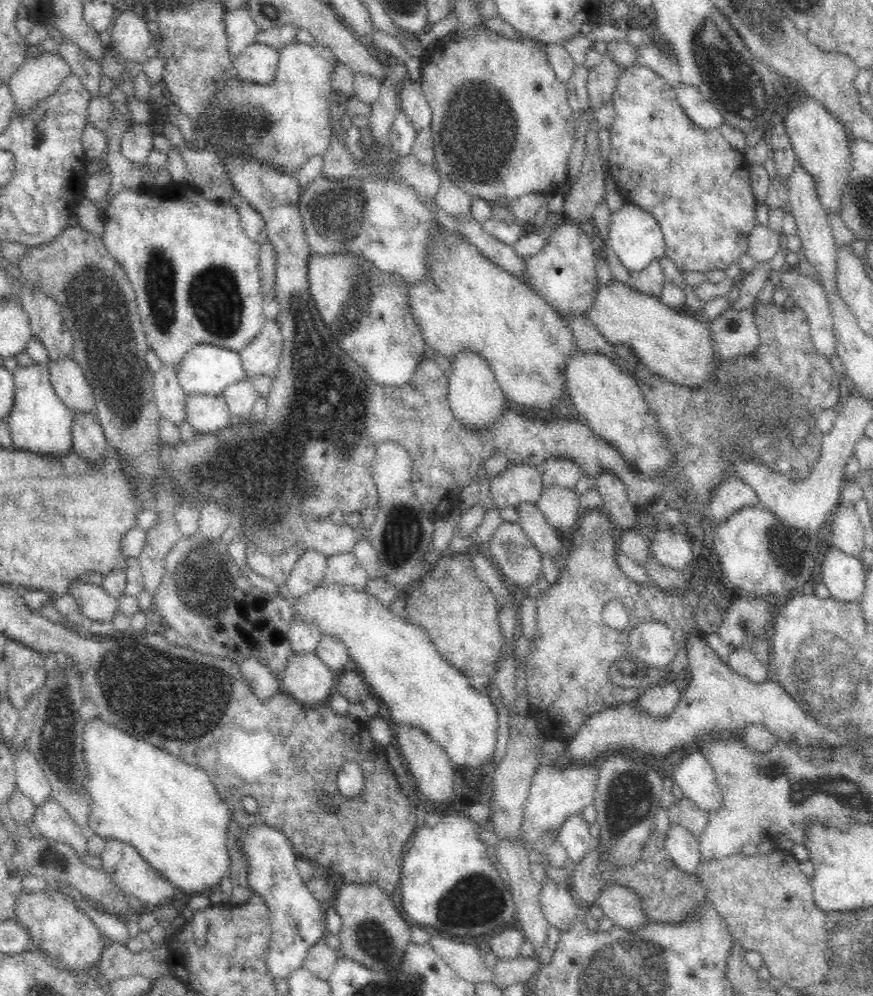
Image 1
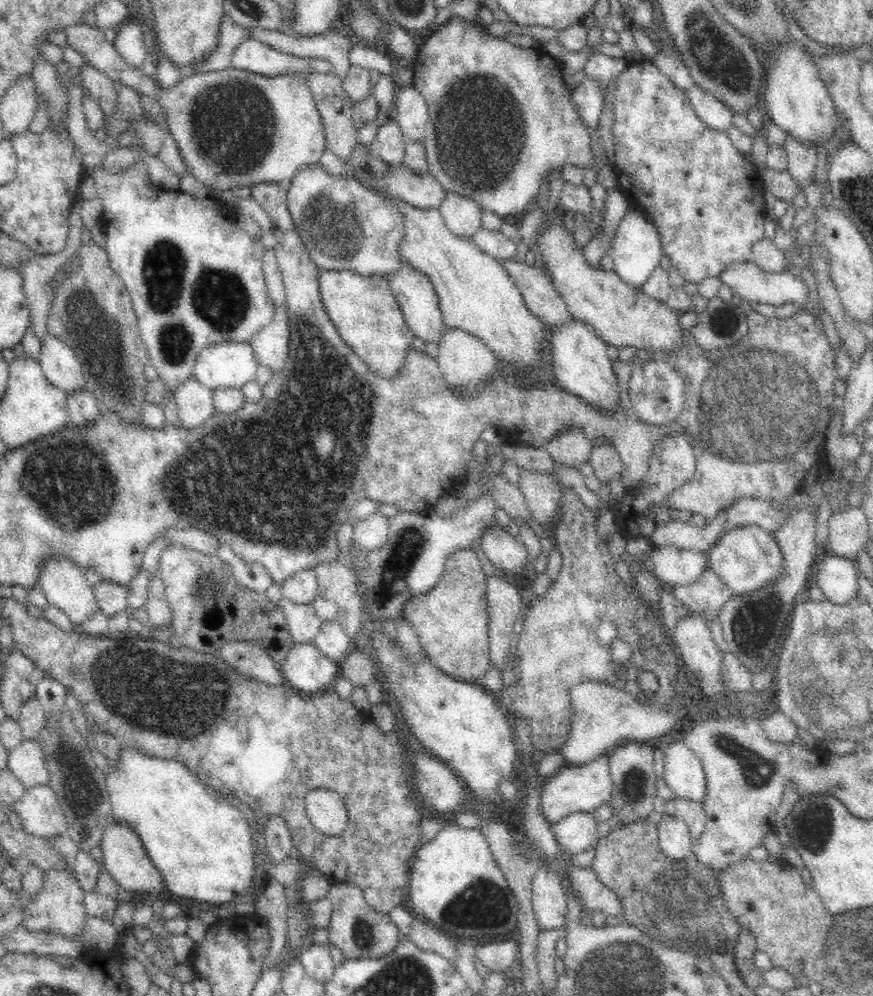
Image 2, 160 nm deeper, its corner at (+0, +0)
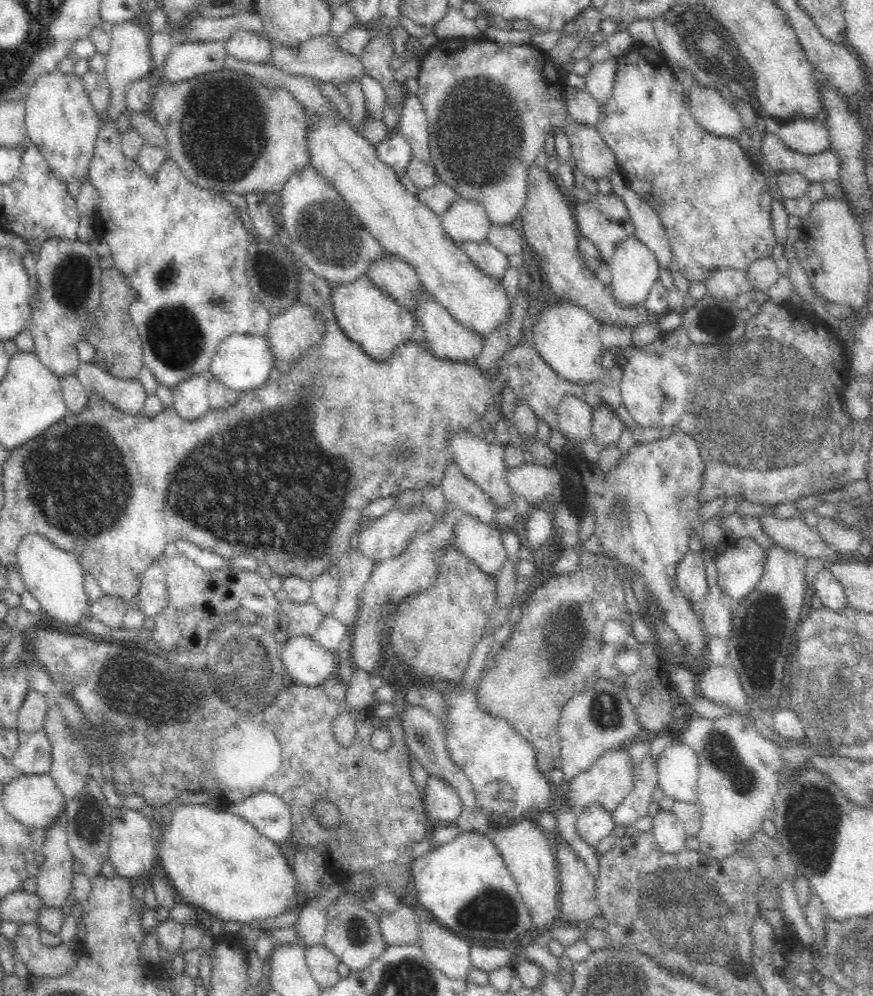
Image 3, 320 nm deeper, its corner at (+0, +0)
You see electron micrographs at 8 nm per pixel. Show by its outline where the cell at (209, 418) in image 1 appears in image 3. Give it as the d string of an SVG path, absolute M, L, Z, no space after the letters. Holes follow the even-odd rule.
M209 372L190 376L171 388L173 407L184 421L194 421L205 416L209 410L207 384Z

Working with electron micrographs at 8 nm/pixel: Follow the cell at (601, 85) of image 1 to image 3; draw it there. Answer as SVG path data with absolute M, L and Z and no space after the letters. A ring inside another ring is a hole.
M564 85L563 96L566 99L566 113L574 122L584 126L595 126L600 116L601 104L594 100L585 88L576 89Z

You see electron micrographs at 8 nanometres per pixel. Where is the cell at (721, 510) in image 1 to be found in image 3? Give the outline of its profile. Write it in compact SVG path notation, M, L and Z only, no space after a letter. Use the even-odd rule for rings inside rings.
M763 516L761 525L764 532L772 537L774 545L802 555L808 562L821 559L830 564L842 564L848 557L842 556L832 545L824 542L815 527L804 523L803 519L778 519Z

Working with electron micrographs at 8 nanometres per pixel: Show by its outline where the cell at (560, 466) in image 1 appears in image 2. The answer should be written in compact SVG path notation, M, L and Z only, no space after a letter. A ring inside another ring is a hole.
M571 425L548 440L543 447L550 453L556 464L579 467L589 460L592 441L588 439L584 428Z

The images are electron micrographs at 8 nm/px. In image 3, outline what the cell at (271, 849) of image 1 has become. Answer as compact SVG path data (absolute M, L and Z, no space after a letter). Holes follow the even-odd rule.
M254 794L243 802L231 803L224 812L240 816L276 844L290 843L291 815L286 804L274 794Z

